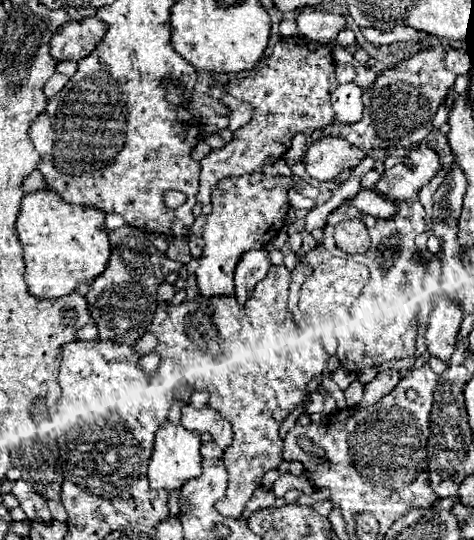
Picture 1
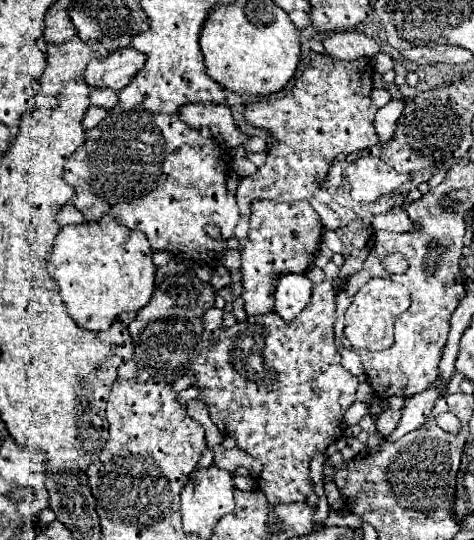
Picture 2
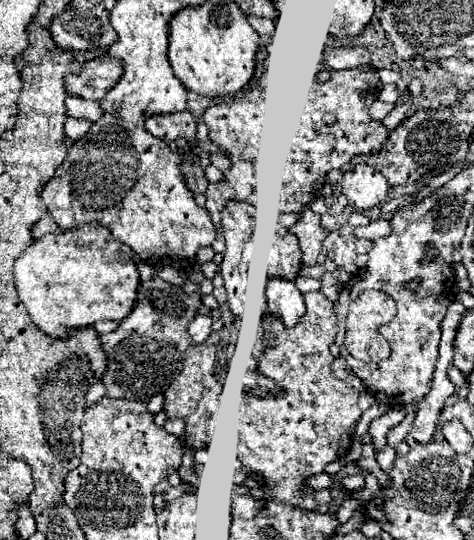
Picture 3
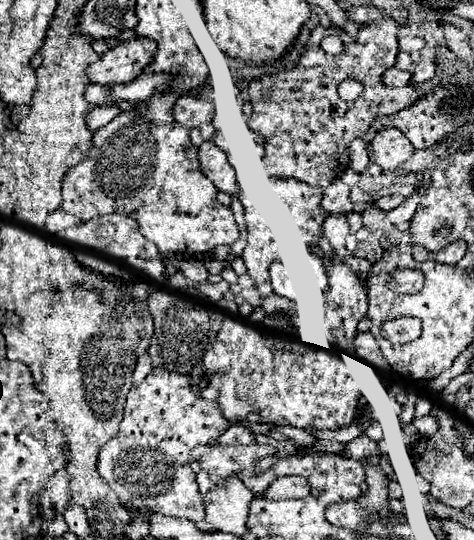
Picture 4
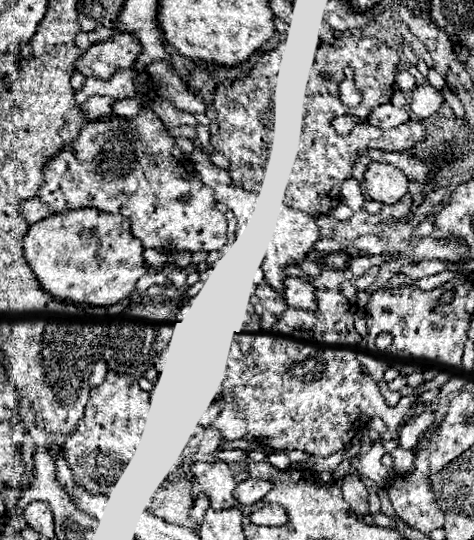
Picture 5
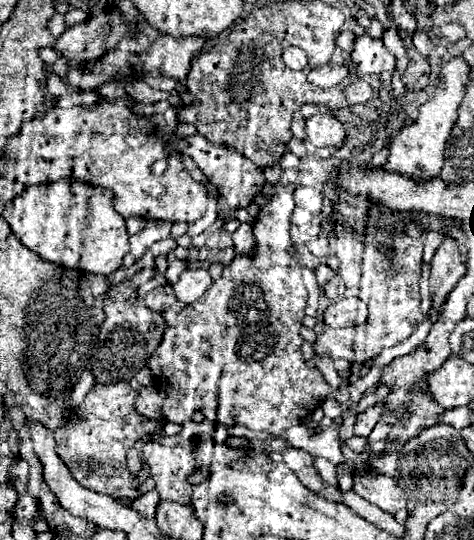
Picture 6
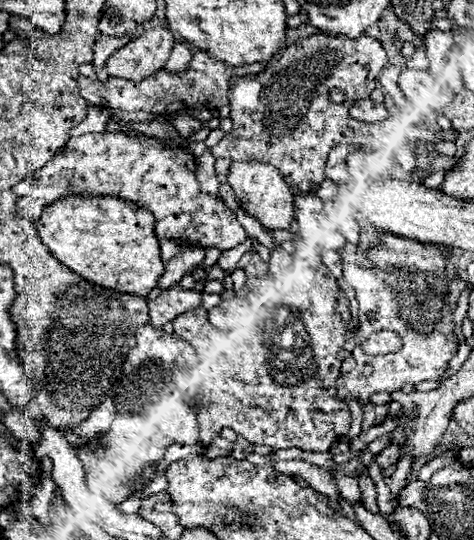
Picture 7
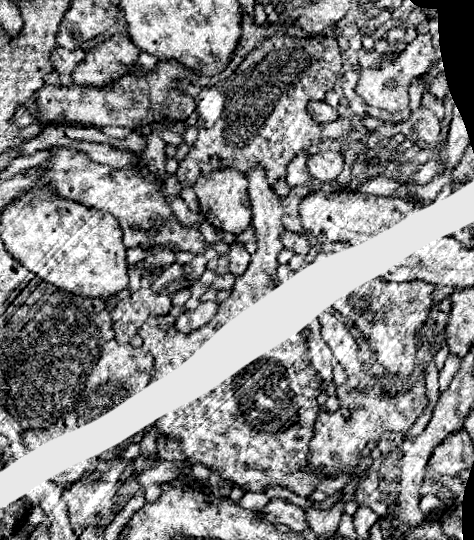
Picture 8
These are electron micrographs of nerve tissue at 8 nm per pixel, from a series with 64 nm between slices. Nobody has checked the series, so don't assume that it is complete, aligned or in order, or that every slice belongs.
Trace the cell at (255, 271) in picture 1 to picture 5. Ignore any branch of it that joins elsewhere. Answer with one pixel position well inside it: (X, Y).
(301, 293)

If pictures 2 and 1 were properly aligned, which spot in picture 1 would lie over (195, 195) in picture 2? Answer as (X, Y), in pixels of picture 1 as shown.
(156, 164)

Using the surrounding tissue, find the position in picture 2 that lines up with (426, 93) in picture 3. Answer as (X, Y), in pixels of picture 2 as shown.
(426, 81)

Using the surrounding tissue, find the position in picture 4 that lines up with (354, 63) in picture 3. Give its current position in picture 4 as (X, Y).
(368, 30)

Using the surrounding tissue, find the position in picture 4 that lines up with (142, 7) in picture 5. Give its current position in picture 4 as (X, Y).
(164, 4)

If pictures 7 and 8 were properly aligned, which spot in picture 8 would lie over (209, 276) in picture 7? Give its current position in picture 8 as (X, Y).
(174, 286)

